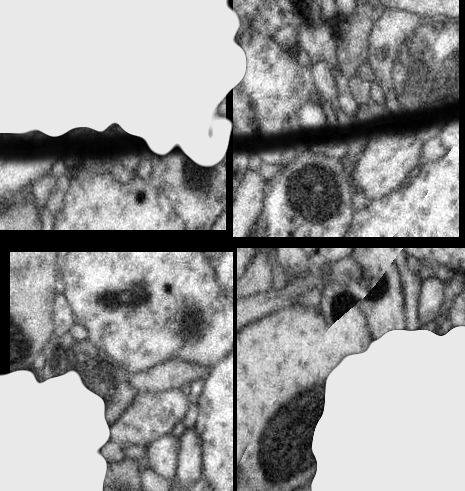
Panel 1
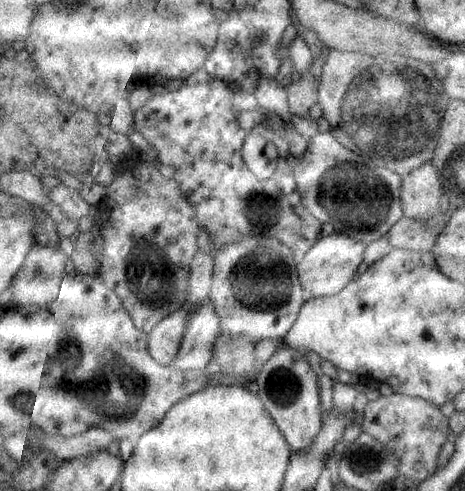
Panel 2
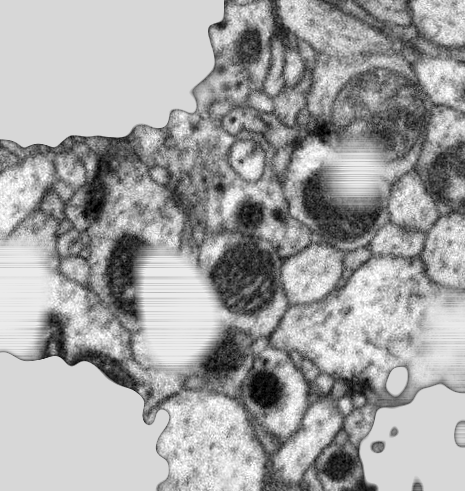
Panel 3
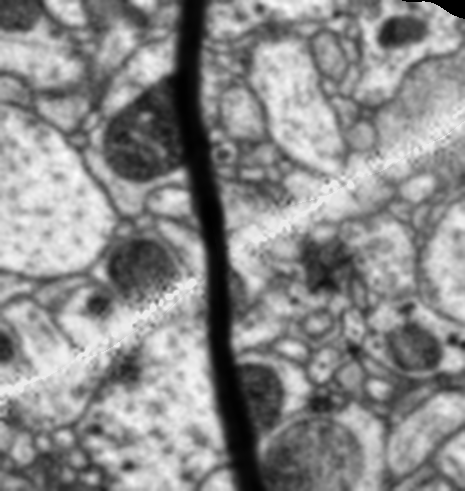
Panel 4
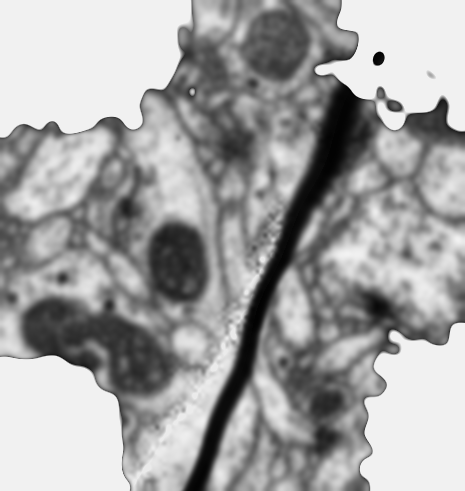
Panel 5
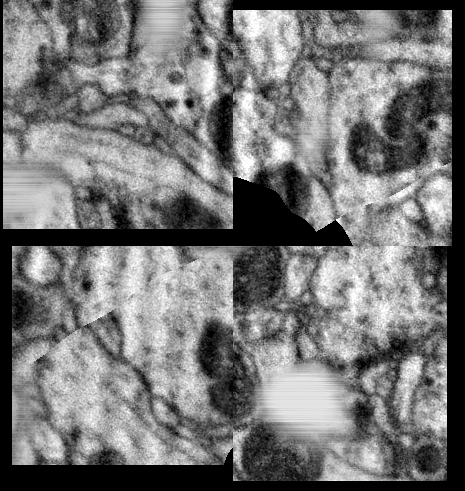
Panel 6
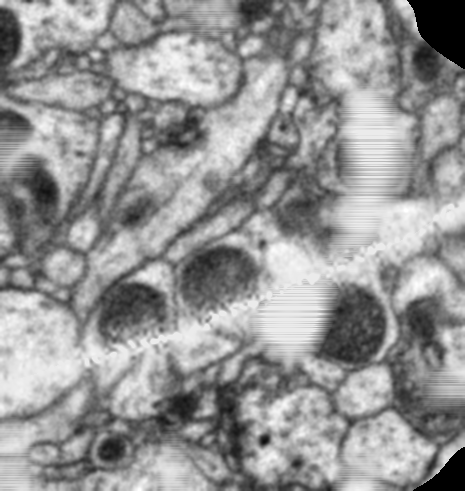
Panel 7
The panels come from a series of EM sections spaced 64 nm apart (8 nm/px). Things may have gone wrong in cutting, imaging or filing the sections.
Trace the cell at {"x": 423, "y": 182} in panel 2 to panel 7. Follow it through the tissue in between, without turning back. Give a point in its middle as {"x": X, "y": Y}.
{"x": 366, "y": 390}

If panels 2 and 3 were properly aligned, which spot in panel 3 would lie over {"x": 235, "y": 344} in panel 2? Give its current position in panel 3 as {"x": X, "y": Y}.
{"x": 221, "y": 347}

